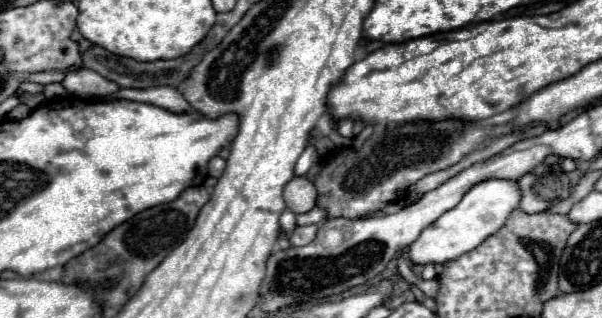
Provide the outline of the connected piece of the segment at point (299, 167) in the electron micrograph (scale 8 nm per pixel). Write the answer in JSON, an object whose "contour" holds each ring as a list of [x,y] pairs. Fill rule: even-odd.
{"contour":[[[308,145],[306,151],[304,151],[304,153],[300,155],[300,159],[298,159],[294,173],[296,173],[296,175],[306,175],[306,173],[310,171],[310,167],[316,165],[318,161],[320,161],[320,157],[318,157],[316,147],[314,147],[314,145]]]}

